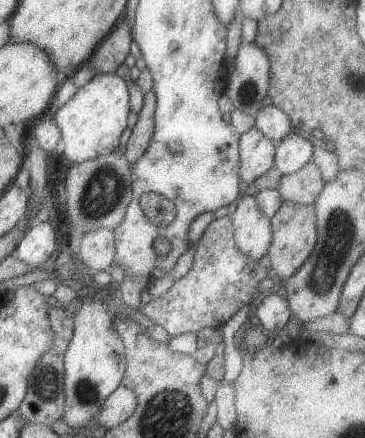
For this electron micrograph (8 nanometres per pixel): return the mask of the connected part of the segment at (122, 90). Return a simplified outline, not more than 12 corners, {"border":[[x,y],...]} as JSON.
{"border":[[95,74],[55,112],[65,156],[118,151],[128,82]]}

